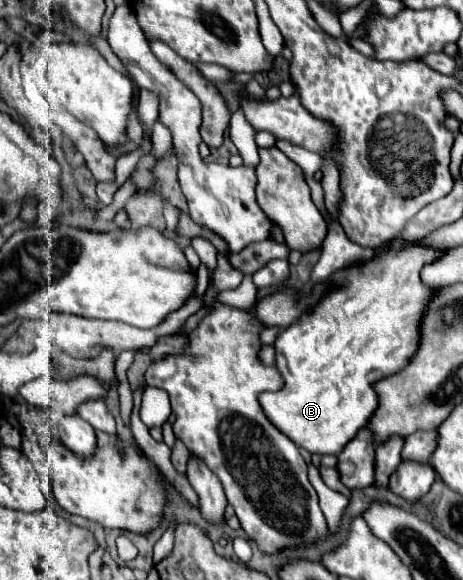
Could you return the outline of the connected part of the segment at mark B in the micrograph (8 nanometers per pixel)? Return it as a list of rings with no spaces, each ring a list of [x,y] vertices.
[[[407,247],[407,249],[401,249],[401,251],[389,251],[389,253],[381,255],[379,259],[375,259],[375,261],[359,263],[359,265],[355,265],[355,267],[351,267],[351,269],[345,269],[345,271],[343,271],[343,279],[341,279],[343,285],[339,285],[335,291],[331,291],[329,295],[325,295],[325,297],[315,305],[315,309],[313,309],[309,315],[303,315],[303,319],[299,319],[299,323],[293,323],[291,327],[283,329],[283,331],[277,335],[277,339],[275,339],[275,367],[277,367],[277,371],[285,377],[285,385],[283,385],[283,389],[279,389],[279,391],[275,391],[275,393],[271,393],[271,391],[269,391],[269,393],[261,393],[261,395],[259,395],[259,405],[261,405],[263,413],[267,413],[267,419],[269,419],[281,433],[285,433],[297,447],[303,447],[303,449],[307,449],[309,453],[317,453],[317,455],[337,455],[337,453],[345,447],[345,443],[347,443],[351,437],[355,437],[355,433],[357,433],[361,427],[367,425],[371,413],[373,413],[375,407],[377,407],[377,395],[375,395],[375,391],[371,389],[371,383],[375,383],[375,381],[379,381],[379,379],[383,379],[383,377],[387,377],[387,375],[393,375],[393,373],[401,371],[401,369],[407,365],[407,361],[411,359],[411,355],[415,353],[415,347],[417,347],[417,343],[419,343],[419,319],[421,319],[423,309],[425,309],[425,305],[427,305],[427,299],[431,297],[431,291],[433,291],[431,287],[427,287],[427,285],[421,283],[419,271],[421,271],[421,267],[423,267],[425,263],[431,263],[431,261],[435,259],[435,255],[439,257],[441,251],[421,249],[421,247]]]

